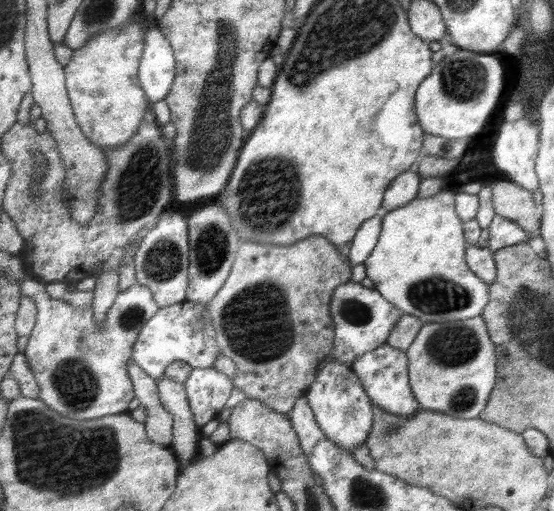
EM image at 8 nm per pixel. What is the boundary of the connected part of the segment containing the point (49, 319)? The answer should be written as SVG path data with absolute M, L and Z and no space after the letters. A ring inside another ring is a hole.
M31 274L21 282L21 295L34 298L37 305L37 320L24 353L40 386L40 399L76 421L124 414L135 394L133 380L128 379L134 345L145 323L160 311L152 290L135 282L121 291L102 323L94 320L94 306L74 308L64 300L51 298L45 283Z

